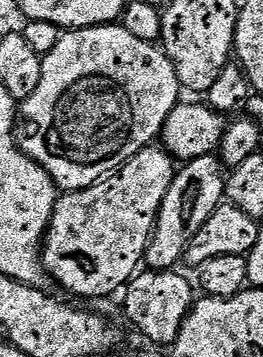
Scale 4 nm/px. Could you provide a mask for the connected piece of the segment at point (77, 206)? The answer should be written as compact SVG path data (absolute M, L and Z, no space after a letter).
M153 145L145 147L144 150L137 153L129 163L124 163L120 166L118 171L113 171L108 178L101 179L100 182L90 185L81 191L69 191L61 194L56 200L55 209L52 211L52 219L48 222L48 234L45 235L42 240L42 262L44 270L50 276L50 279L53 279L56 283L61 283L70 294L81 295L84 299L104 299L107 295L114 294L119 287L121 287L121 289L127 288L145 262L148 254L148 243L152 240L153 229L156 228L156 218L162 209L164 198L176 177L177 170L177 164L174 162L172 156L159 146Z

